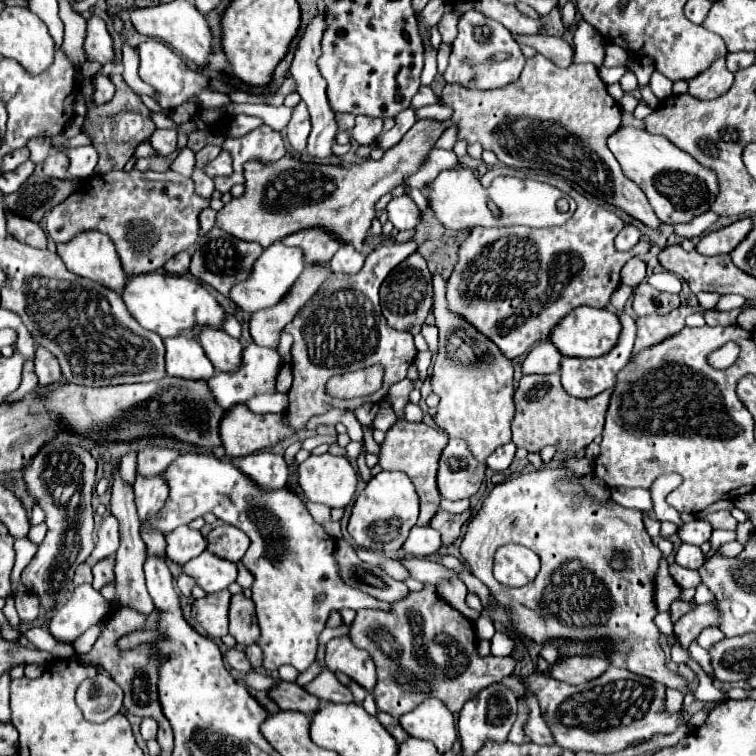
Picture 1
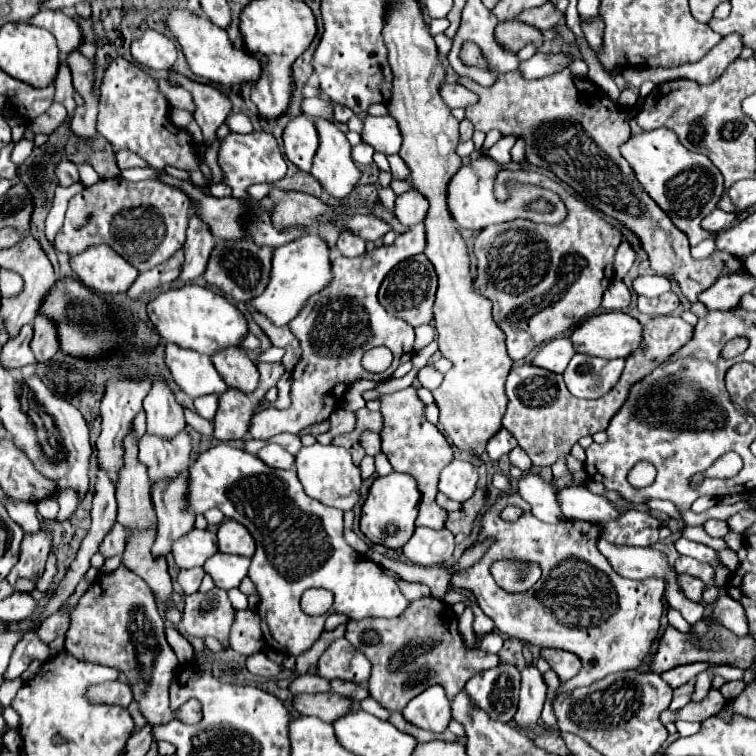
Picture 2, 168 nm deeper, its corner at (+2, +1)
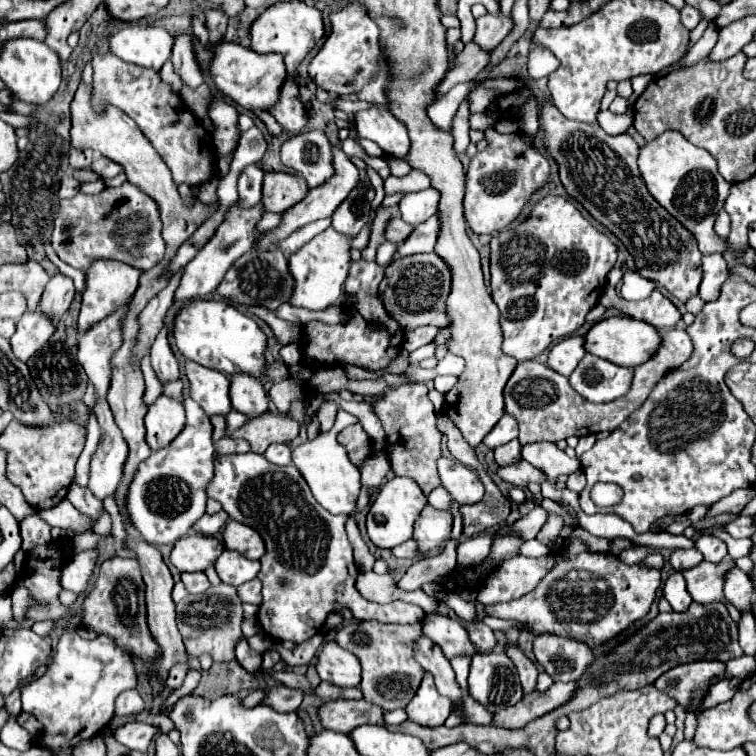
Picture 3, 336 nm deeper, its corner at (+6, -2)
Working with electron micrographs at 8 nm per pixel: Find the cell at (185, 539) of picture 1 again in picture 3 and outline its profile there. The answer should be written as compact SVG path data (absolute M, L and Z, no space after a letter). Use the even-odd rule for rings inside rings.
M185 535L181 537L171 551L171 563L179 571L205 571L221 555L223 545L215 537L205 535Z

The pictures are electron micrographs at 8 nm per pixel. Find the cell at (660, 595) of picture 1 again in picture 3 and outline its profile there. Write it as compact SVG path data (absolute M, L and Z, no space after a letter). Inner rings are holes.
M725 559L723 563L701 561L697 567L687 569L683 575L687 579L687 591L697 603L713 603L723 599L725 575L735 567L733 559Z

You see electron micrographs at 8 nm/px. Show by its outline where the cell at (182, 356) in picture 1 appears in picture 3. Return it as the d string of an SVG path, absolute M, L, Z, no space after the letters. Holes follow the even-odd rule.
M187 361L187 377L191 383L191 397L203 409L207 417L227 415L231 411L229 399L229 377L225 373L209 371L193 361Z

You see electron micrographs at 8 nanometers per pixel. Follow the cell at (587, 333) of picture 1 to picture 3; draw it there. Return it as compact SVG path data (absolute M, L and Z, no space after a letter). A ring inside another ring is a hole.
M617 315L617 317L609 317L599 321L597 325L593 325L589 329L589 333L585 335L585 349L601 359L607 359L615 365L623 365L623 367L637 367L643 365L645 361L651 359L651 355L657 351L659 343L661 343L661 335L659 331L645 323L645 321L637 321L625 315Z

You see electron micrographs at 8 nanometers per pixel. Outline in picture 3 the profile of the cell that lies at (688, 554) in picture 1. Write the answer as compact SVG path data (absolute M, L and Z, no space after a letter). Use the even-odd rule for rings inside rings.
M703 533L701 537L695 539L695 543L697 543L697 549L703 553L703 557L707 561L711 561L711 563L719 563L719 561L723 561L723 559L729 557L727 545L721 539L713 537L713 535Z

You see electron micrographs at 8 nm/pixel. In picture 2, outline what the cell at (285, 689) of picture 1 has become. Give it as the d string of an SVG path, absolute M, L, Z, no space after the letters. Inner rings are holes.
M327 692L327 694L299 694L299 696L293 698L293 706L299 714L315 716L315 718L331 724L331 720L341 718L351 708L351 700L341 698L333 692Z

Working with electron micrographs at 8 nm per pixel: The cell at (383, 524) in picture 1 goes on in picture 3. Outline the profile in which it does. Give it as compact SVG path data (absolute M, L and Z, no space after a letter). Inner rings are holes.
M409 477L389 479L377 493L369 513L367 513L367 535L381 549L393 549L413 537L413 523L419 517L421 509L427 505L427 495L421 487Z

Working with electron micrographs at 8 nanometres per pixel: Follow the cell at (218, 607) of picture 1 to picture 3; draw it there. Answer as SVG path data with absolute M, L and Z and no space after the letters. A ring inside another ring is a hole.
M227 583L209 587L209 591L199 595L187 595L177 603L177 629L183 637L187 653L193 657L207 653L211 655L213 663L231 663L235 659L235 645L243 637L241 621L243 603L237 595L237 587Z

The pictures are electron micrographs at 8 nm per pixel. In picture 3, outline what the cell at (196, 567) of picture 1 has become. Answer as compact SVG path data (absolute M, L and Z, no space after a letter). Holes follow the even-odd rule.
M223 549L223 553L215 561L215 567L217 567L217 573L219 573L221 581L229 583L229 585L235 585L235 587L239 587L241 583L257 577L257 573L261 569L259 561L247 559L239 551L229 551L229 549Z

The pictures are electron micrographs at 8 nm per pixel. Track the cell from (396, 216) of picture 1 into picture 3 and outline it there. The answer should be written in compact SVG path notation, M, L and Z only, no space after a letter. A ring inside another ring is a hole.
M429 187L429 189L423 189L423 191L417 191L417 193L407 193L401 203L399 203L399 209L401 209L401 217L411 223L411 225L419 225L423 223L425 219L433 217L439 209L439 191Z

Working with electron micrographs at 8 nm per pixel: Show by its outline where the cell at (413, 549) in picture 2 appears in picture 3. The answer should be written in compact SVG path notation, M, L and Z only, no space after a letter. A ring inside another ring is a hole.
M412 538L409 541L391 549L396 558L413 559L418 555L417 542Z

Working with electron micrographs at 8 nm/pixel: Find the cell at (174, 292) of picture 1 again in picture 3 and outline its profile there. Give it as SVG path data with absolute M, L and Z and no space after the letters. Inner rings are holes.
M193 301L183 307L175 319L175 341L187 359L227 375L247 373L251 377L261 377L267 371L267 335L251 317L239 313L225 301Z

